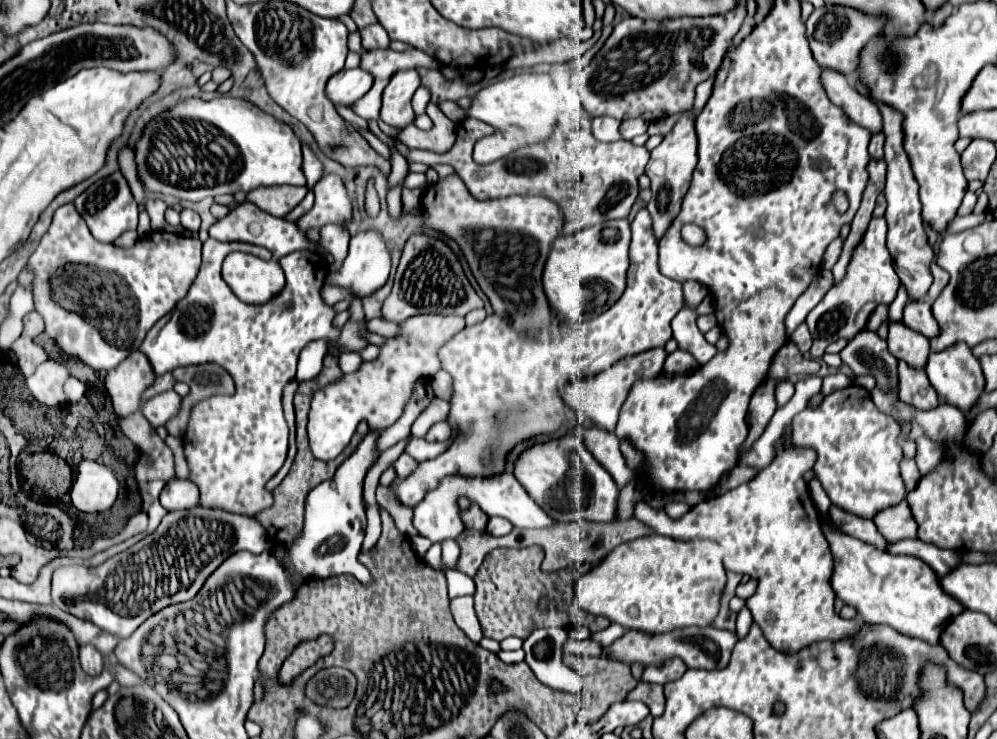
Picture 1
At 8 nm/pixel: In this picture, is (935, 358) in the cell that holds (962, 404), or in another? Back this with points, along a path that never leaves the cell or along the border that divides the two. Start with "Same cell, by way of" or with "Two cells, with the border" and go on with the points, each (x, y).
Same cell, by way of (943, 383)

